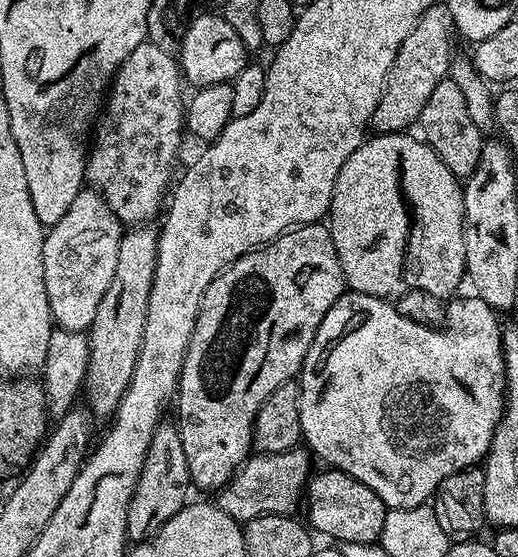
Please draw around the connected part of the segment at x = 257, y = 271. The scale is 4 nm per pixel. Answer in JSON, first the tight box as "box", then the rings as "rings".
{"box":[174,225,346,491],"rings":[[[327,225],[297,226],[249,254],[230,263],[206,288],[200,311],[190,336],[188,351],[180,373],[180,389],[174,410],[180,413],[178,429],[192,486],[219,491],[227,487],[236,471],[248,461],[252,444],[252,425],[258,408],[278,388],[300,373],[306,352],[316,335],[318,324],[331,306],[346,293],[344,273]]]}

